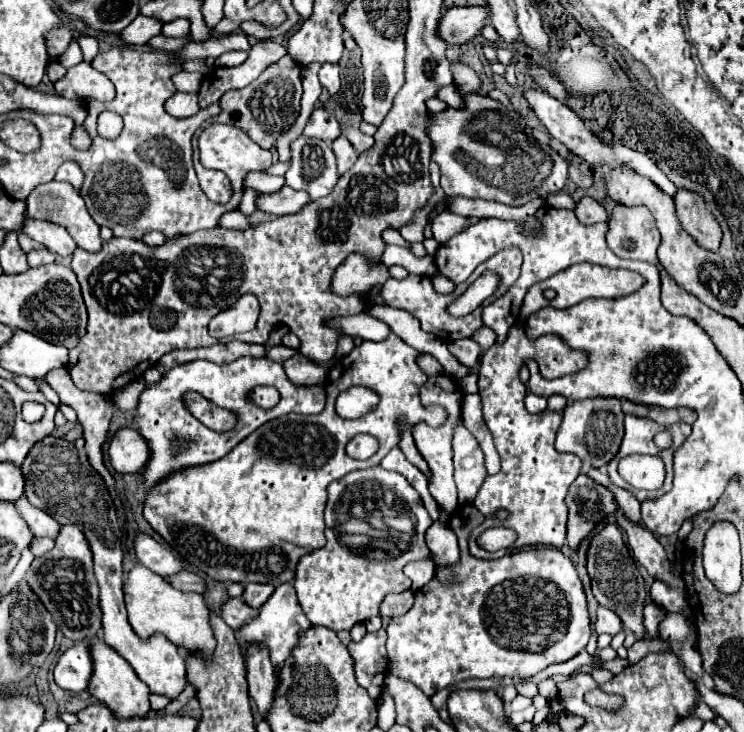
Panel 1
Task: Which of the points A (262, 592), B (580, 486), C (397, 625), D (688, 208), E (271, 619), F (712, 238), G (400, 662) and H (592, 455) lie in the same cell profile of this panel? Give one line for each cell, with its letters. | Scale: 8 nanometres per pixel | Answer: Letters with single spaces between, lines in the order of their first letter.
A
B
C G
D F
E
H

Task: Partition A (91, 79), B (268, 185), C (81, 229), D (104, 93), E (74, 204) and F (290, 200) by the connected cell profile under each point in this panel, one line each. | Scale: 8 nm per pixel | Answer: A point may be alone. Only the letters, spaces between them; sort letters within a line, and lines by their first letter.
A D
B
C E
F

